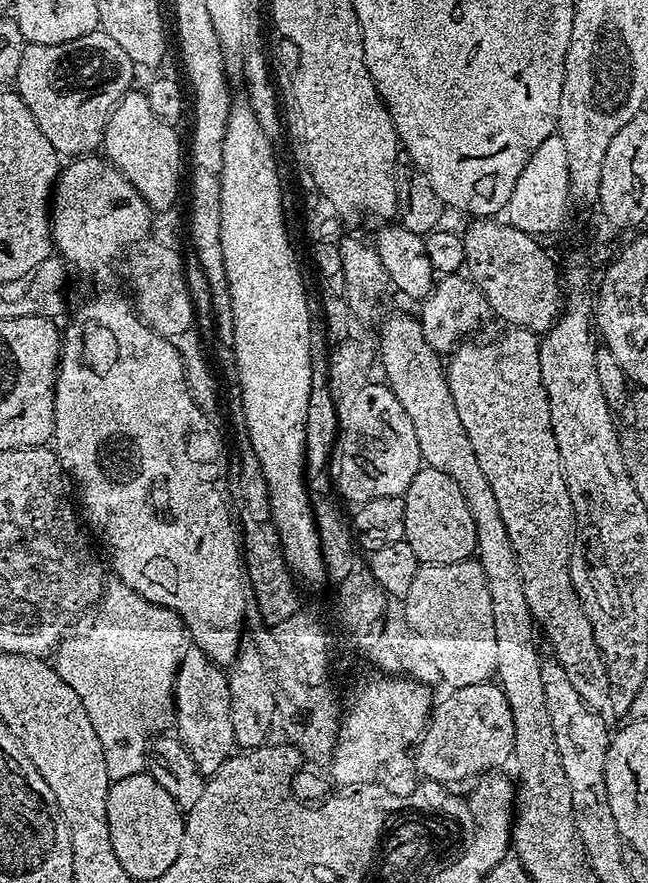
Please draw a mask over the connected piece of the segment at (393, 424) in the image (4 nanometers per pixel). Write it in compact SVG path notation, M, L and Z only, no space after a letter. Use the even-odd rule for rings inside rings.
M384 382L365 386L346 409L346 414L339 416L339 452L340 473L336 484L341 494L353 500L356 506L376 498L404 496L422 467L414 422L410 422L410 414L402 410L402 402L398 402Z

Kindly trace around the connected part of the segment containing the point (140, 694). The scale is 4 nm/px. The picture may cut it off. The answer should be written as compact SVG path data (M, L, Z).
M117 586L107 593L103 601L104 613L92 628L92 653L80 664L71 684L76 692L86 698L88 711L92 714L104 747L114 757L115 767L127 778L136 778L144 768L144 751L151 746L151 736L156 736L160 728L172 724L176 704L172 701L172 691L176 688L176 671L184 660L190 645L190 632L177 612L144 600L139 592L130 587Z

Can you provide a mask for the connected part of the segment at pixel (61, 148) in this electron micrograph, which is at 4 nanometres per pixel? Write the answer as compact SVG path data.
M97 30L61 44L25 43L22 66L18 66L14 88L34 114L42 134L50 138L50 146L54 146L56 153L64 158L79 158L93 155L103 145L114 110L126 93L133 91L132 79L136 72L138 68L132 63L130 54L126 54L126 50L122 50L122 46L118 46L110 34Z

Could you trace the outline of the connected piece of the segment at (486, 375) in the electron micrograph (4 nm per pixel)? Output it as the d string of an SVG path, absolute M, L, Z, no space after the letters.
M509 327L508 333L497 342L493 348L464 348L460 346L451 353L450 359L446 364L446 375L448 385L454 394L454 402L458 406L458 416L462 418L462 426L466 426L466 434L470 438L470 442L474 446L474 450L478 454L478 460L482 466L482 472L486 474L486 478L490 482L490 486L494 490L494 496L498 498L498 506L502 510L502 518L508 527L510 540L516 551L516 556L520 560L520 572L524 575L524 589L526 590L526 602L530 602L530 610L534 614L536 623L543 635L550 643L556 647L556 656L560 659L565 670L569 672L569 680L572 682L573 688L580 696L587 707L594 712L601 714L607 713L607 708L612 704L612 696L617 695L615 683L608 669L608 663L604 660L603 653L600 652L600 646L596 641L596 635L590 624L590 618L586 614L584 604L580 601L580 595L576 592L576 587L572 581L572 559L576 555L576 545L578 542L579 528L576 520L576 507L572 504L570 490L568 489L568 476L564 473L564 463L562 462L562 454L558 450L558 442L552 433L552 419L550 418L550 402L546 394L546 386L542 378L542 366L540 365L540 341L541 337L535 332L526 330L525 328Z

